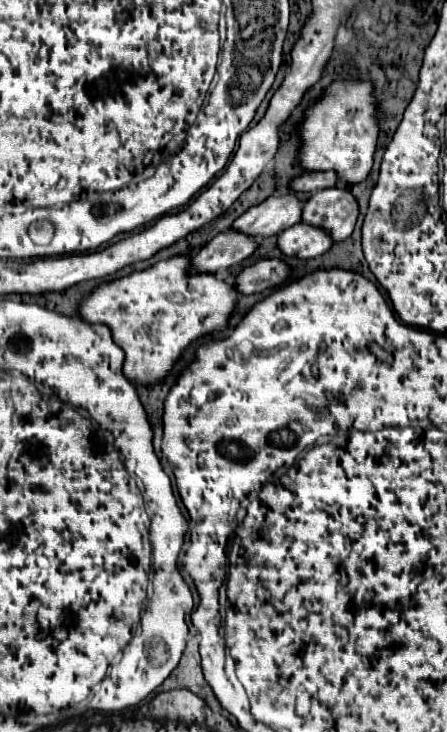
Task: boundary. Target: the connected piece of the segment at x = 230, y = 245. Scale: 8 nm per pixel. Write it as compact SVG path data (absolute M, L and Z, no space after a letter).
M226 231L216 235L208 245L204 245L192 259L188 273L218 273L244 261L256 249L256 241L238 231Z

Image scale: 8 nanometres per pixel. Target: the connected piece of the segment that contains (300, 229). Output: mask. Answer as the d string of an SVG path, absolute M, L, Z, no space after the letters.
M296 223L294 227L282 231L278 237L280 251L288 257L298 257L298 259L318 257L326 253L332 247L332 243L334 241L326 231L314 229L306 223Z

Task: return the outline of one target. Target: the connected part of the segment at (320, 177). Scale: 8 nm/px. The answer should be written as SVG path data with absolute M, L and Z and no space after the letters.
M324 171L324 173L302 173L290 181L292 191L304 191L304 193L316 193L326 187L334 187L338 181L334 171Z

